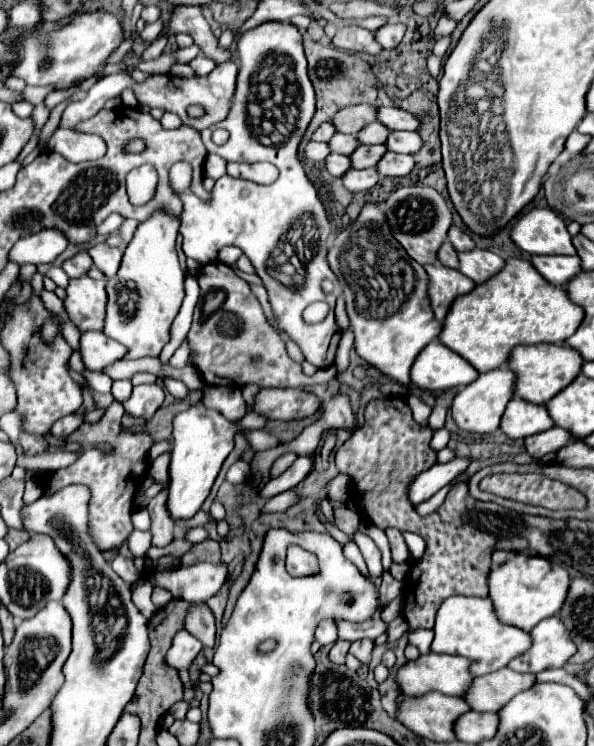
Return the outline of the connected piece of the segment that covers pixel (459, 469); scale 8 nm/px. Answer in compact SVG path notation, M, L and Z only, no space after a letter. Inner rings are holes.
M456 457L444 465L432 465L430 469L418 473L408 487L410 503L418 505L418 503L430 499L436 491L440 491L444 485L450 485L458 475L462 475L470 463L470 459Z

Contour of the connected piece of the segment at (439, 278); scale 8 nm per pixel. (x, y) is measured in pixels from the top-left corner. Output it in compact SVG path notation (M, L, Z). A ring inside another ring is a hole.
M440 263L424 265L424 269L428 273L428 299L430 299L434 317L442 321L452 299L456 299L456 295L464 295L472 291L476 283L466 275L462 275L458 269L450 269Z

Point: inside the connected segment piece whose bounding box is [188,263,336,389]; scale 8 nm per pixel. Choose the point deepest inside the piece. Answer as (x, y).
(229, 327)

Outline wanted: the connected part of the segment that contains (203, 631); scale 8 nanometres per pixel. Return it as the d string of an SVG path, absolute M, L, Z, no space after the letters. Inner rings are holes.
M192 603L184 619L184 629L190 631L196 639L200 639L204 647L212 647L216 639L216 627L210 607L206 603Z

